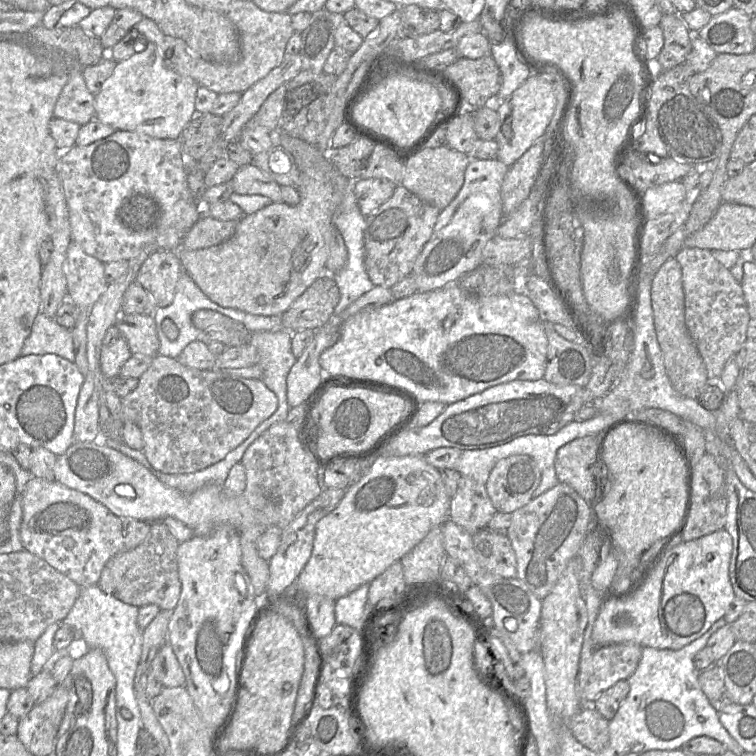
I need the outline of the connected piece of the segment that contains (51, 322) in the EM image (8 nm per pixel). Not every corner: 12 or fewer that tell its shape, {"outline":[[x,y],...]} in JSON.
{"outline":[[39,312],[20,357],[55,354],[75,362],[71,330]]}

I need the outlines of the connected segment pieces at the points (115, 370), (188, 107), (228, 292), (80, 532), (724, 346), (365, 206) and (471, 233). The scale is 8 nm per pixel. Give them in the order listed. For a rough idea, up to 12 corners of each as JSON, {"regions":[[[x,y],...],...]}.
{"regions":[[[116,324],[107,330],[100,369],[109,379],[131,357]],[[153,44],[117,62],[95,119],[179,139],[199,84]],[[300,173],[234,235],[179,248],[211,300],[282,315],[324,273],[341,193]],[[32,476],[24,549],[82,588],[150,522]],[[682,247],[685,324],[719,379],[748,339],[741,283]],[[359,178],[353,191],[367,216],[394,193],[396,184]],[[471,158],[413,269],[417,292],[482,265],[510,167]]]}

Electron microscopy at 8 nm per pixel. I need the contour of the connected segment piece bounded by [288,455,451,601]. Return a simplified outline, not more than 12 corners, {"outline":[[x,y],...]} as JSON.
{"outline":[[424,456],[378,457],[288,593],[334,601],[449,519]]}

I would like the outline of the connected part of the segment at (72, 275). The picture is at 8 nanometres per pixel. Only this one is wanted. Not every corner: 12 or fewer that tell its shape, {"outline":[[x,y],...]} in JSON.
{"outline":[[68,247],[67,296],[88,311],[107,289],[104,263]]}

